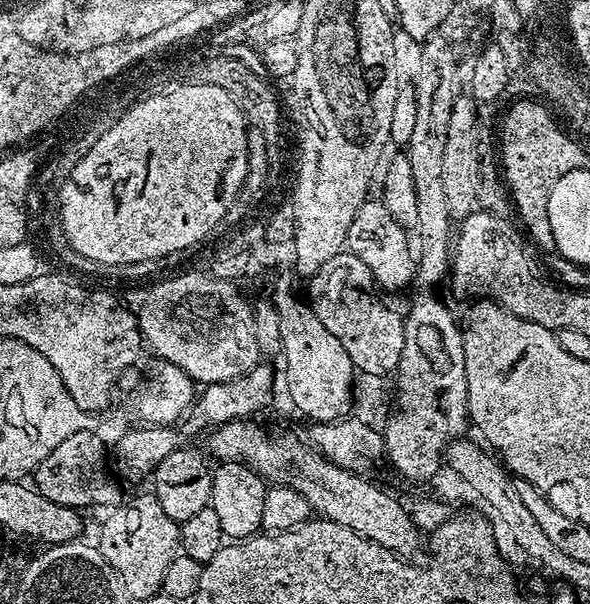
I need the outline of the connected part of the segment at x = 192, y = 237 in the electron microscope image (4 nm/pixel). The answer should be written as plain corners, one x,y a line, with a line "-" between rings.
189,84
173,91
157,94
133,105
125,114
90,147
70,171
69,185
63,191
63,221
59,225
63,237
80,255
94,261
100,267
141,263
143,259
159,259
160,256
179,255
184,249
197,245
217,224
224,222
228,209
239,195
248,175
248,141
246,115
231,95
219,86

